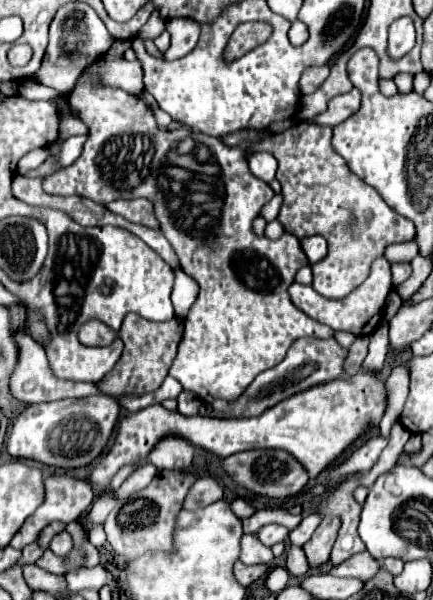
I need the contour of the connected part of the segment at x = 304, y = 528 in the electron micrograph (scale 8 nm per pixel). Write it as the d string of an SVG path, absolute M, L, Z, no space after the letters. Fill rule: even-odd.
M315 514L305 516L305 518L301 520L301 524L291 532L291 536L289 536L291 544L293 544L293 546L303 546L303 544L313 536L315 528L319 526L319 522L321 522L321 518L315 516Z

